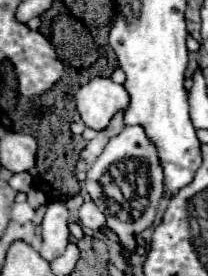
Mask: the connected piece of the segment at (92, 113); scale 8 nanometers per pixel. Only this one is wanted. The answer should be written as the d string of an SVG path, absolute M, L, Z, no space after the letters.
M96 77L90 83L82 85L80 91L74 95L76 109L86 123L86 127L102 131L108 127L110 119L118 111L128 109L128 93L124 85L114 83L108 77Z

